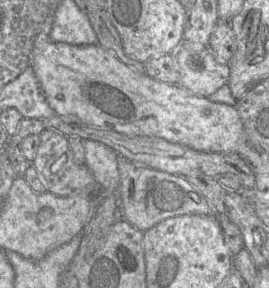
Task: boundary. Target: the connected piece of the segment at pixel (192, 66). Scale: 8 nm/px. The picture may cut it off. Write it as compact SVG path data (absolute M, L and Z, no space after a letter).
M182 42L171 54L174 54L180 66L179 85L194 94L209 97L228 84L229 65L218 60L209 46Z

